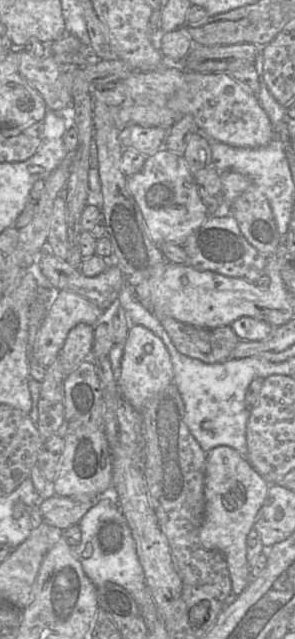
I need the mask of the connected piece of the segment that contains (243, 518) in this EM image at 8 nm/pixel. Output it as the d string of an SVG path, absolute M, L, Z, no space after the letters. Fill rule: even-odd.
M218 446L207 453L204 479L205 513L200 532L206 550L220 551L227 562L232 593L241 594L251 580L246 558L246 538L256 515L263 505L268 483L238 451L229 446Z

